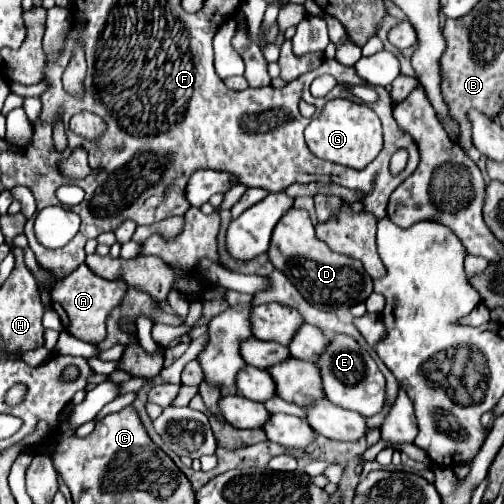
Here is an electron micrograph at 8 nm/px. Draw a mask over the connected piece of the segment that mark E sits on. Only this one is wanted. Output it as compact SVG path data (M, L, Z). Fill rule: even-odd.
M339 334L331 340L327 350L317 362L323 378L323 388L327 398L347 410L355 410L363 416L375 416L385 406L385 376L379 372L375 360L363 350L353 338Z

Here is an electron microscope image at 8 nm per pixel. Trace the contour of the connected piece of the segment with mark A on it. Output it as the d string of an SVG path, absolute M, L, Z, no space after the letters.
M81 264L73 274L69 274L65 280L59 280L51 288L51 306L61 316L63 328L85 342L99 342L105 336L107 316L111 314L111 308L119 306L119 300L123 300L127 292L127 284L119 284L113 280L103 280L97 274L91 274L91 270Z

